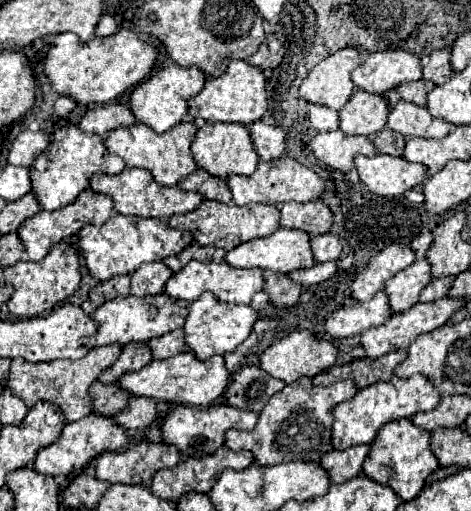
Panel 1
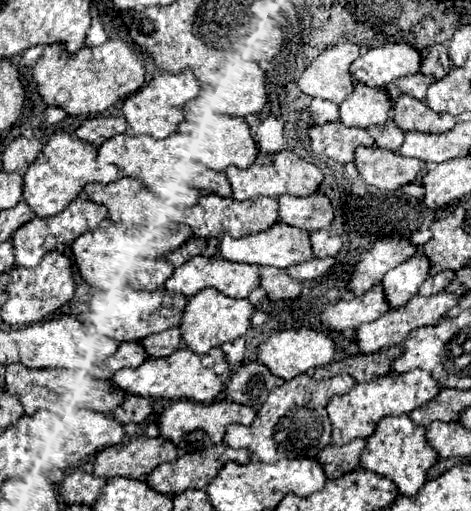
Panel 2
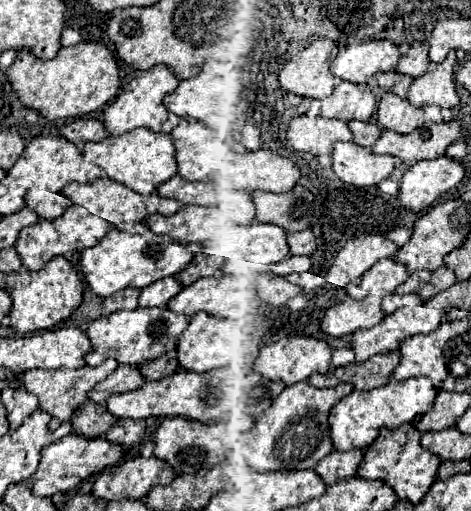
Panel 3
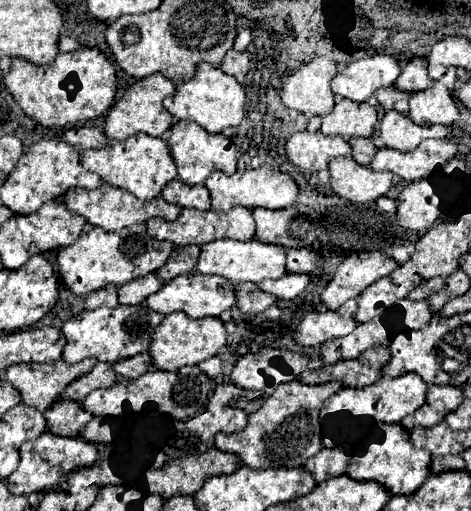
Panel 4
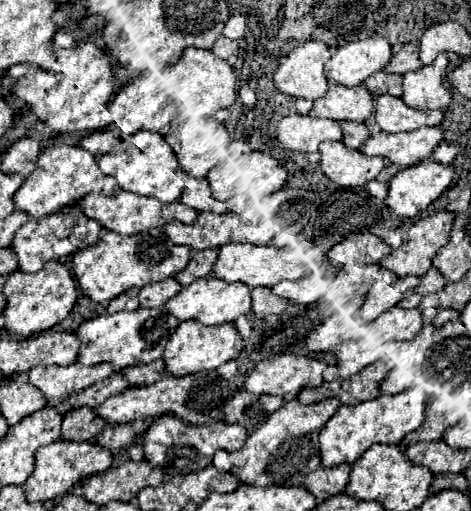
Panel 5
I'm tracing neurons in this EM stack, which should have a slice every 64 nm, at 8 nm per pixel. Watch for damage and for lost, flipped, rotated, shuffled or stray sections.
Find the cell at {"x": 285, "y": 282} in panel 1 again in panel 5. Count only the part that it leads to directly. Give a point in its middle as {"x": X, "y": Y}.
{"x": 265, "y": 304}

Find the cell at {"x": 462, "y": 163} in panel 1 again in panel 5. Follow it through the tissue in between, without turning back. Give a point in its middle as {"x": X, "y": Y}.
{"x": 413, "y": 189}

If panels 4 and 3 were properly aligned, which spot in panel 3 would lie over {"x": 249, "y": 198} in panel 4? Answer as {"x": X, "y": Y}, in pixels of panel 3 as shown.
{"x": 243, "y": 182}

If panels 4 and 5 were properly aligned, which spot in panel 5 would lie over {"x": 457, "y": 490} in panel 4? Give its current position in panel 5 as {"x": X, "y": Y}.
{"x": 462, "y": 506}

